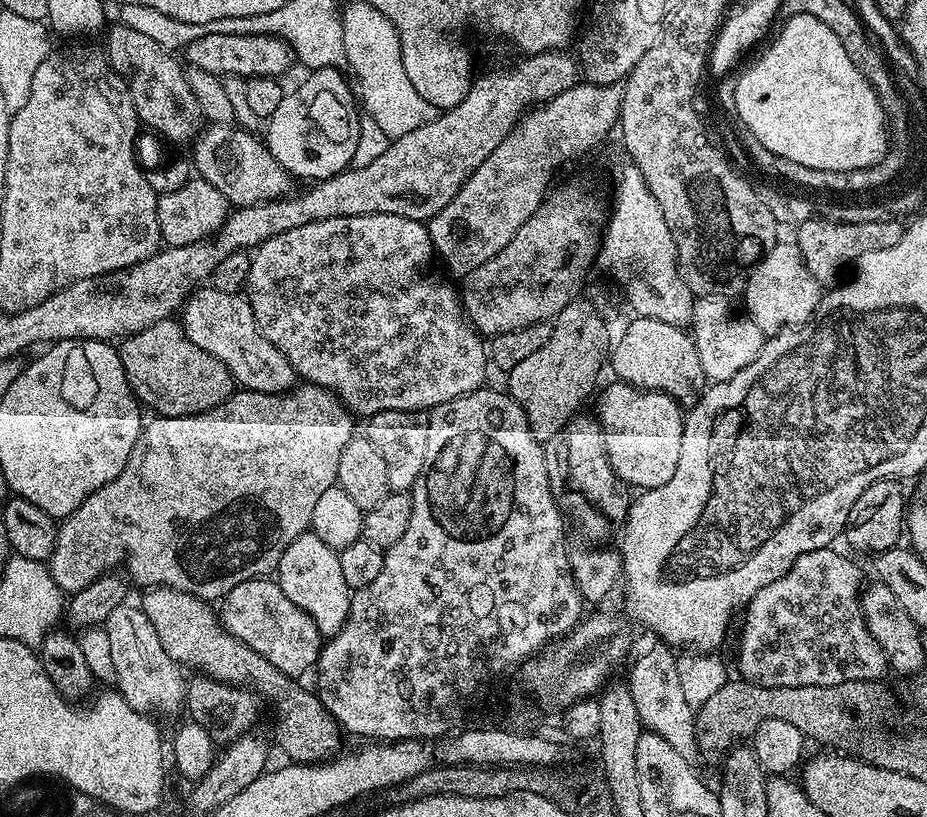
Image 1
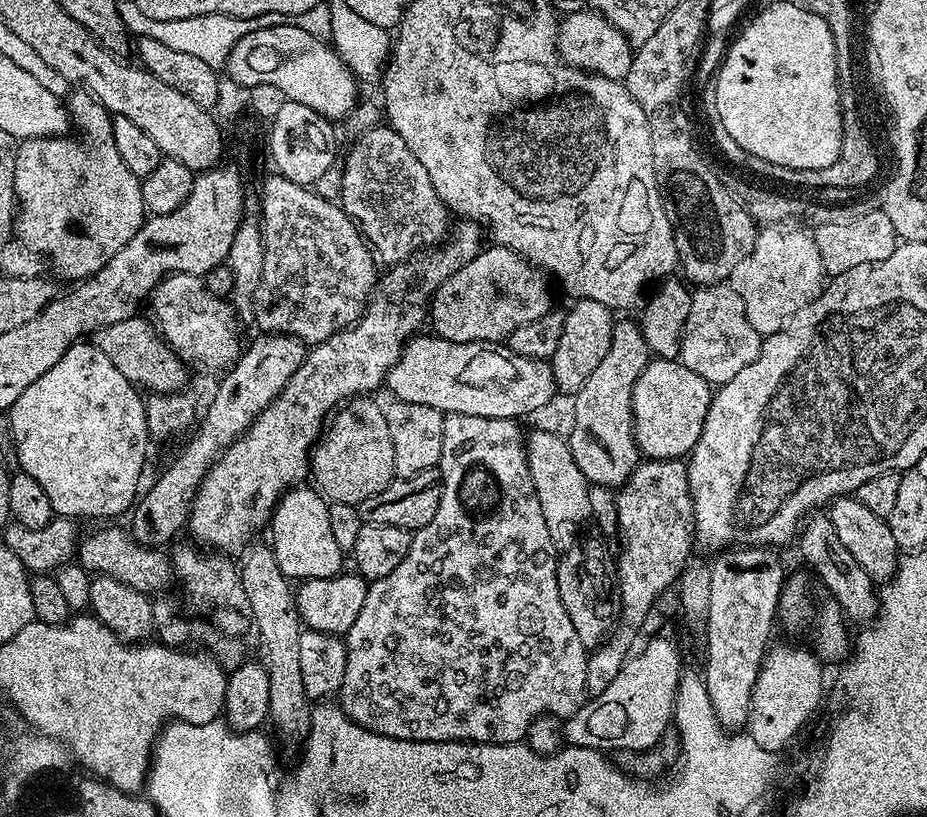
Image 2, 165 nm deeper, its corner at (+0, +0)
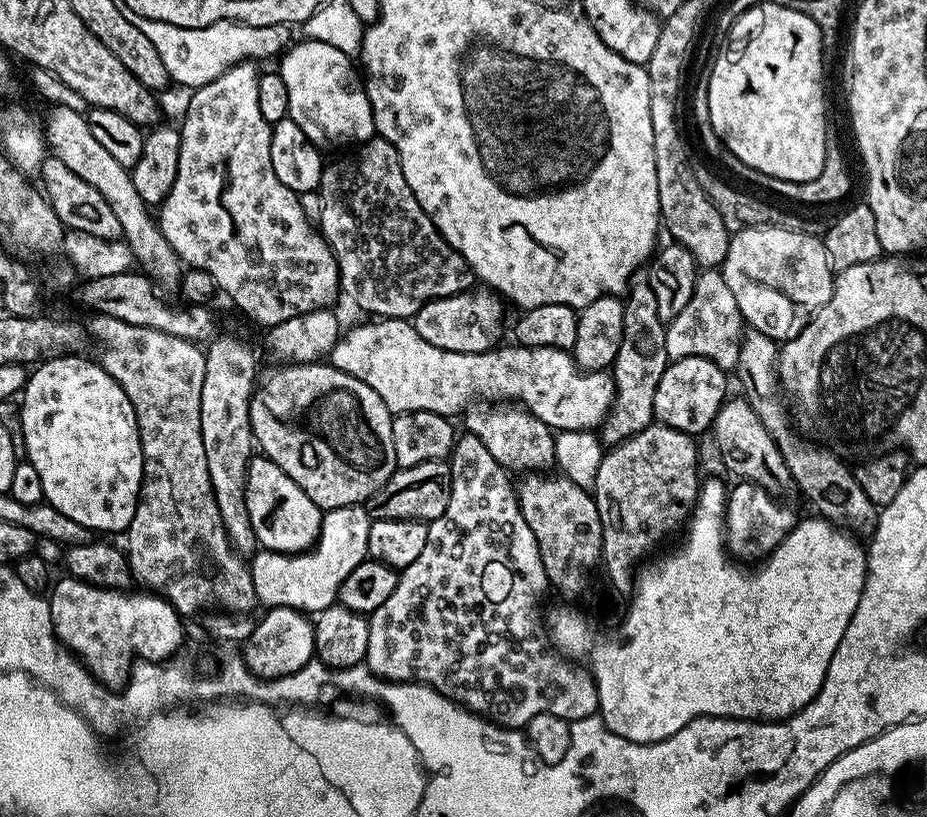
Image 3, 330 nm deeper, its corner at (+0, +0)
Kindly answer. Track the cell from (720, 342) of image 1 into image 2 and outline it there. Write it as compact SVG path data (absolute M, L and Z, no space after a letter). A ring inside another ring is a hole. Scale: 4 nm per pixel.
M731 283L705 284L697 287L692 292L690 302L690 314L686 314L686 326L680 343L680 363L686 366L686 370L694 370L700 378L706 378L706 382L713 386L719 386L730 382L730 378L736 377L744 367L750 366L754 358L758 358L762 337L754 326L750 326L750 318L746 318L746 306L742 302L738 290L734 290Z

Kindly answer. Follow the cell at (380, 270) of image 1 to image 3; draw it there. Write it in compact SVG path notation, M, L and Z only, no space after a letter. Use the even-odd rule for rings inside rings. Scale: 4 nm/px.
M252 62L235 64L233 68L227 68L214 82L195 89L188 100L188 109L184 112L184 121L178 124L180 129L180 149L178 150L178 174L174 178L174 186L170 194L164 199L158 208L158 223L160 233L170 242L170 246L176 251L177 256L188 268L207 270L213 278L217 289L223 291L246 315L252 320L257 320L263 326L271 326L278 322L286 322L286 318L298 318L298 314L310 314L319 308L332 308L335 305L336 296L341 295L340 271L338 262L330 250L330 246L320 235L317 225L309 220L304 213L304 207L300 204L300 196L294 190L282 186L278 182L278 174L274 174L274 166L270 162L270 138L272 137L272 125L262 118L262 109L258 106L258 78L260 72L257 65Z

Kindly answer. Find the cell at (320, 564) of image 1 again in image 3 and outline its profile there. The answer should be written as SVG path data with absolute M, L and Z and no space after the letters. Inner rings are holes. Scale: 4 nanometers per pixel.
M253 455L246 470L246 511L257 545L270 552L306 552L320 537L322 510L310 502L306 490L282 470L270 457Z

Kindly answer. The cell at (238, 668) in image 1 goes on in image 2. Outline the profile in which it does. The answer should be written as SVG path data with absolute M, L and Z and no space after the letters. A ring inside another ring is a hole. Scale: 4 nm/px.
M100 528L78 544L78 562L89 574L110 576L118 582L126 582L134 590L145 594L164 594L174 584L172 561L167 551L145 548L132 536L131 531L120 528Z

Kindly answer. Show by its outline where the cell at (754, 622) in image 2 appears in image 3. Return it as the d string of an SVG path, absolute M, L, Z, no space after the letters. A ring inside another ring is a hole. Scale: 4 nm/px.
M736 482L726 492L724 505L724 539L726 547L733 557L740 562L760 562L770 555L775 548L790 534L798 522L798 515L792 508L779 504L777 497L762 486L747 482Z

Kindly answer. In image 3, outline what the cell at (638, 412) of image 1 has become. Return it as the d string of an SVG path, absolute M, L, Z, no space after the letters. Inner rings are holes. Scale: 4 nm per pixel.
M710 358L671 361L658 382L658 390L654 390L655 419L674 430L691 434L707 433L729 395L728 380L724 376L727 376L725 369L710 362Z

